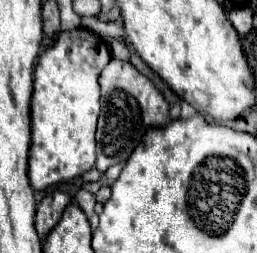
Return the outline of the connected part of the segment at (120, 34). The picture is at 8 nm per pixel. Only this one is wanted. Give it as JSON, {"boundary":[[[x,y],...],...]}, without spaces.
{"boundary":[[[82,18],[82,26],[88,28],[90,32],[102,36],[102,38],[116,38],[120,42],[124,42],[128,48],[130,48],[130,42],[126,38],[126,32],[124,32],[124,24],[122,20],[112,20],[112,22],[102,22],[98,18]]]}

